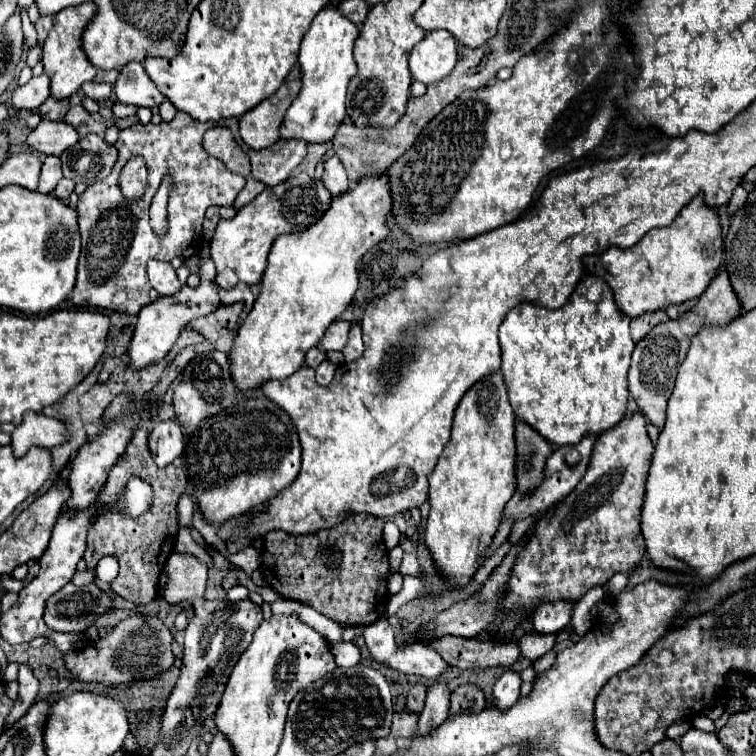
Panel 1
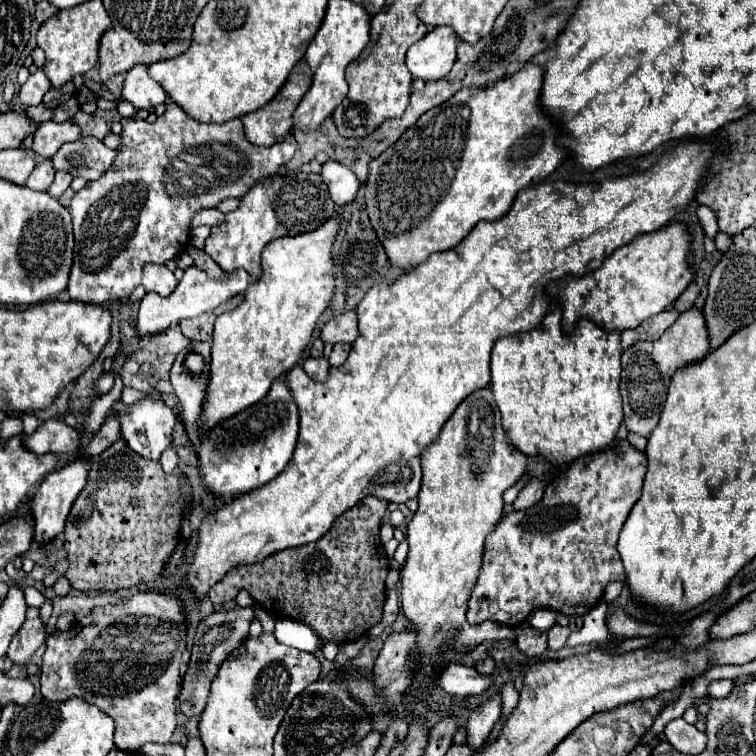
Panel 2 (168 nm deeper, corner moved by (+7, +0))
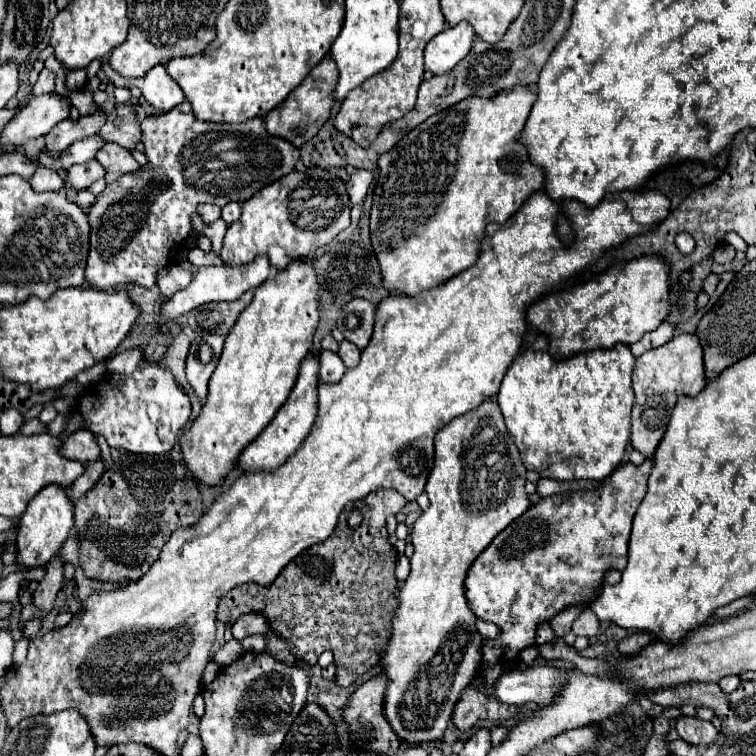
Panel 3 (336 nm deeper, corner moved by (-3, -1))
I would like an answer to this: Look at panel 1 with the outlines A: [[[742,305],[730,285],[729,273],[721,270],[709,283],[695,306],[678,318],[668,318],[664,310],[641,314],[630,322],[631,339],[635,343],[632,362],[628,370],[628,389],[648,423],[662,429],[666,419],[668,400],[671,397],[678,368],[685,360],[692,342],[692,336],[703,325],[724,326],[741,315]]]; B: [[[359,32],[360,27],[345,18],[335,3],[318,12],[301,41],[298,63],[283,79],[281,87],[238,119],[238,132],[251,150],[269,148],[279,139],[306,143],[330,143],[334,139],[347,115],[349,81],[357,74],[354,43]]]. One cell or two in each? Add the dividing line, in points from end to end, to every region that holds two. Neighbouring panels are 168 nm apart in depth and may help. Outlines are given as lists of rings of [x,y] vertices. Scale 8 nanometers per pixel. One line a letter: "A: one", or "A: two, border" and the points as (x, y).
A: two, border (668, 319), (657, 323), (635, 343)
B: two, border (298, 62), (301, 85), (278, 127), (280, 138)

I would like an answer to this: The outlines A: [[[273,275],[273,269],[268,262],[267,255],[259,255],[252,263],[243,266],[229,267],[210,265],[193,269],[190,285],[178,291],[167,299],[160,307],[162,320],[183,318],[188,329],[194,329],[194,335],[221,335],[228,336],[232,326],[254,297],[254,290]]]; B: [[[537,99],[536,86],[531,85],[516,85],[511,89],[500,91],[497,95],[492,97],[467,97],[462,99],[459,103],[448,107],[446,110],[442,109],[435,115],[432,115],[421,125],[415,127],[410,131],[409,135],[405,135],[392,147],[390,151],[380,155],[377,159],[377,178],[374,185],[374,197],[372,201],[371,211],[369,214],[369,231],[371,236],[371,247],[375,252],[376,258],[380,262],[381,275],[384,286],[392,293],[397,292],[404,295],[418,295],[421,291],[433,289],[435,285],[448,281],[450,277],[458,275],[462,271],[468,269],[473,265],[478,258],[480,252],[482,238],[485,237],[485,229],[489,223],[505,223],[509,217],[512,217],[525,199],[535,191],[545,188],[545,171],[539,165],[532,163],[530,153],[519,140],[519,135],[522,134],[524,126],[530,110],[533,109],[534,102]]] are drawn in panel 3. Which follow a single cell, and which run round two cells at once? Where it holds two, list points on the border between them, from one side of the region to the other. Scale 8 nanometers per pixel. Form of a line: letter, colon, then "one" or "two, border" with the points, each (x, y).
A: two, border (253, 290), (246, 290), (234, 300), (213, 301), (200, 305), (182, 317)
B: one

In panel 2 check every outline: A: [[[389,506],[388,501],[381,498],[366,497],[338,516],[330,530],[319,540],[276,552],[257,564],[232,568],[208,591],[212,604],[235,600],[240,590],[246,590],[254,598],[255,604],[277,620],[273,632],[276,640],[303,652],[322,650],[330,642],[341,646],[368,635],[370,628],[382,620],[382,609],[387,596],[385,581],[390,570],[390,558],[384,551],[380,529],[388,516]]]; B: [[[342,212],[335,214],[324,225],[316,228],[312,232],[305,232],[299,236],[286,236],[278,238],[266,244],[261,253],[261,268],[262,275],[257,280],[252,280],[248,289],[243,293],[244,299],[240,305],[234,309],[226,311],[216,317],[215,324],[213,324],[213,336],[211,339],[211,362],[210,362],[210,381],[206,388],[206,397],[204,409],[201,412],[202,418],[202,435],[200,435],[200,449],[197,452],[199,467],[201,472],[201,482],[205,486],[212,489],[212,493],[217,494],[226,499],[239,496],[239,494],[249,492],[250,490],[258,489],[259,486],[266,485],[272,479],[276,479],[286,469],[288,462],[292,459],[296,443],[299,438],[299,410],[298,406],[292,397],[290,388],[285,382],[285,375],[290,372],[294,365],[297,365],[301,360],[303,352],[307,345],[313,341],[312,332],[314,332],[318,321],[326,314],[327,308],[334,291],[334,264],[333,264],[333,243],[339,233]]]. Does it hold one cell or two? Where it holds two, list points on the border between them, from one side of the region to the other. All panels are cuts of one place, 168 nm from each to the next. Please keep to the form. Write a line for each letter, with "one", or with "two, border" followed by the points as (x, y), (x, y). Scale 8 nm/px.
A: two, border (277, 620), (284, 618), (296, 619), (307, 625), (317, 635), (317, 648)
B: two, border (283, 378), (277, 377), (259, 400), (213, 428), (203, 431)

